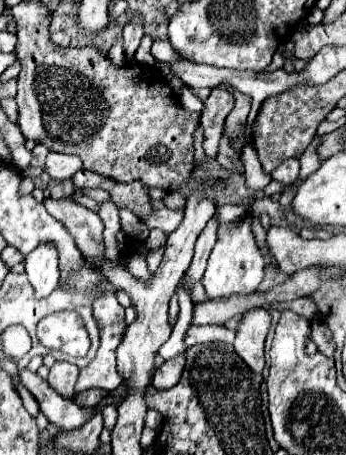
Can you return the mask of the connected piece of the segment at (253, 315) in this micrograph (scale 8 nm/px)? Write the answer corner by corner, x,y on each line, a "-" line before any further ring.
267,307
249,309
243,321
239,323
233,347
237,355
251,367
253,373
263,373
265,369
263,347
269,327
271,327
271,313

